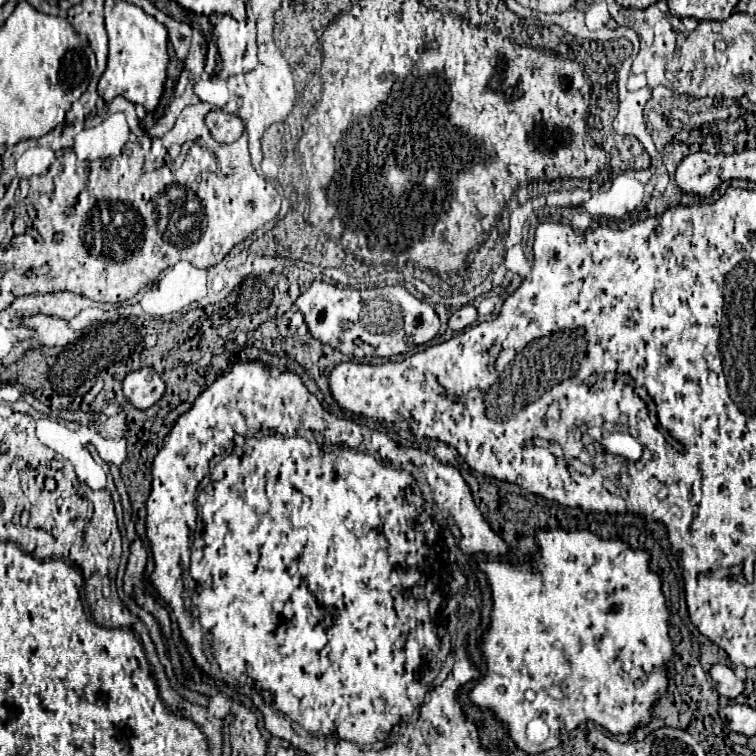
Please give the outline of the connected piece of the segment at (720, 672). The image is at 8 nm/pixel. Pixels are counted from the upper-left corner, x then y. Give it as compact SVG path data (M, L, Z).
M716 664L710 670L710 678L718 690L720 696L724 698L738 698L744 692L744 682L740 678L736 678L736 674L732 672L732 668Z

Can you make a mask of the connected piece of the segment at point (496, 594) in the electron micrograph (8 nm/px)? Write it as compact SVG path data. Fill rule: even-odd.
M560 526L536 530L534 540L536 540L536 552L540 552L538 564L534 568L530 564L512 564L512 562L500 562L500 560L488 560L488 562L478 564L478 568L484 572L484 576L488 580L488 588L490 588L490 596L492 596L492 610L490 610L490 626L480 640L480 652L482 652L482 658L486 662L486 674L482 678L478 678L478 682L472 686L472 690L468 690L470 702L474 706L478 706L480 710L494 712L496 720L500 720L504 724L504 728L506 728L508 736L514 740L514 744L520 750L524 750L526 754L540 754L540 752L556 748L558 744L568 740L570 732L582 722L594 722L594 724L606 728L608 732L636 732L636 730L644 728L652 718L654 704L668 690L668 668L666 668L666 664L674 656L672 638L668 636L670 612L666 608L666 598L662 592L662 580L656 572L650 570L650 552L648 550L634 550L628 546L628 542L624 542L620 538L604 540L604 538L592 534L590 530L566 530ZM544 686L562 688L562 692L566 694L566 700L554 700L554 698L546 696ZM538 716L544 718L546 724L550 726L550 736L544 744L532 744L526 740L526 724Z

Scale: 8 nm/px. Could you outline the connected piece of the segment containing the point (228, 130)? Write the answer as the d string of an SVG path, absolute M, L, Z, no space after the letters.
M212 110L206 114L206 126L210 128L212 136L218 140L218 142L224 142L224 144L230 144L234 140L238 140L244 132L244 120L236 114L222 114L218 116L220 112Z

